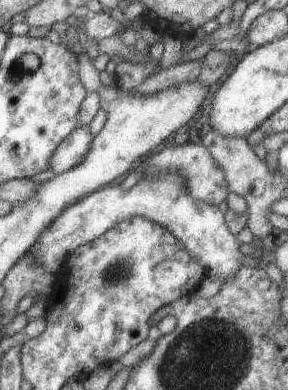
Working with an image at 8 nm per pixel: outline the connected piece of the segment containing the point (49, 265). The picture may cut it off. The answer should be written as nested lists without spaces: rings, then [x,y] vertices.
[[[161,171],[149,179],[141,178],[126,192],[120,190],[117,183],[109,184],[75,201],[49,224],[49,228],[45,228],[45,232],[41,232],[41,236],[37,236],[28,252],[37,266],[41,266],[45,272],[56,274],[74,248],[135,215],[166,228],[203,268],[203,276],[213,276],[223,284],[242,266],[240,244],[227,229],[222,212],[213,205],[195,200],[189,194],[180,172],[169,171]]]

